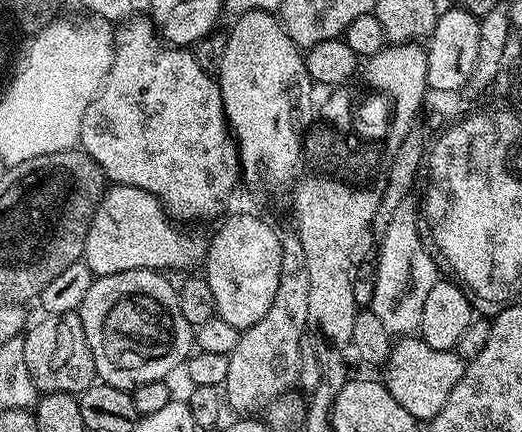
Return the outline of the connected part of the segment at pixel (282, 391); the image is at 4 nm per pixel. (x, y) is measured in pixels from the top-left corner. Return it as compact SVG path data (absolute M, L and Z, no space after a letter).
M296 231L282 233L281 262L279 290L276 291L275 302L271 309L255 326L246 329L236 344L236 348L229 354L227 378L223 385L223 394L228 407L237 414L255 414L257 410L266 409L277 399L288 395L299 380L303 370L303 354L301 344L304 336L307 336L308 322L308 291L310 282L308 279L307 258L304 257L302 240L298 238Z

